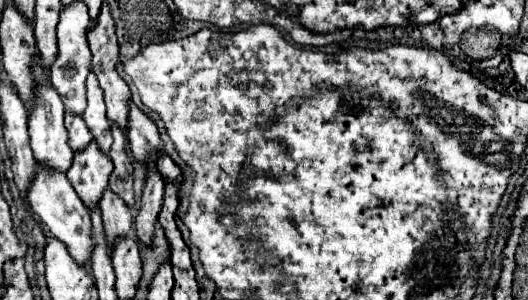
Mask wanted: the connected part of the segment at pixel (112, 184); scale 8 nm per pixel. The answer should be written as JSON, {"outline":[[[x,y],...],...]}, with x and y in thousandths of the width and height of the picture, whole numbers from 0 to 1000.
{"outline":[[[214,420],[214,487],[210,487],[210,533],[218,547],[218,567],[206,593],[206,627],[225,647],[244,687],[252,687],[252,547],[241,520],[241,453],[237,440],[225,440],[225,427]]]}

